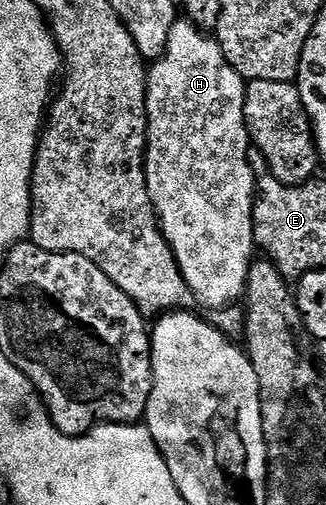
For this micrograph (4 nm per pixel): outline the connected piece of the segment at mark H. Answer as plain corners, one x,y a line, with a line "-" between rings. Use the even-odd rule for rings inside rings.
186,18
175,21
169,34
167,48
163,56
150,65
147,73
147,150
145,153
145,167
147,170
147,189
151,195
151,205
155,207
155,214
159,218
159,227
163,229
163,237
171,246
171,253
179,264
181,274
191,290
196,301
208,304
214,310
222,310
244,299
247,290
247,275
253,263
251,251
256,251
254,240
254,206
255,206
255,174
249,162
249,150
252,146
251,131
247,128
245,118
245,94
247,84
243,77
229,66
225,54
221,50
218,39
208,34

